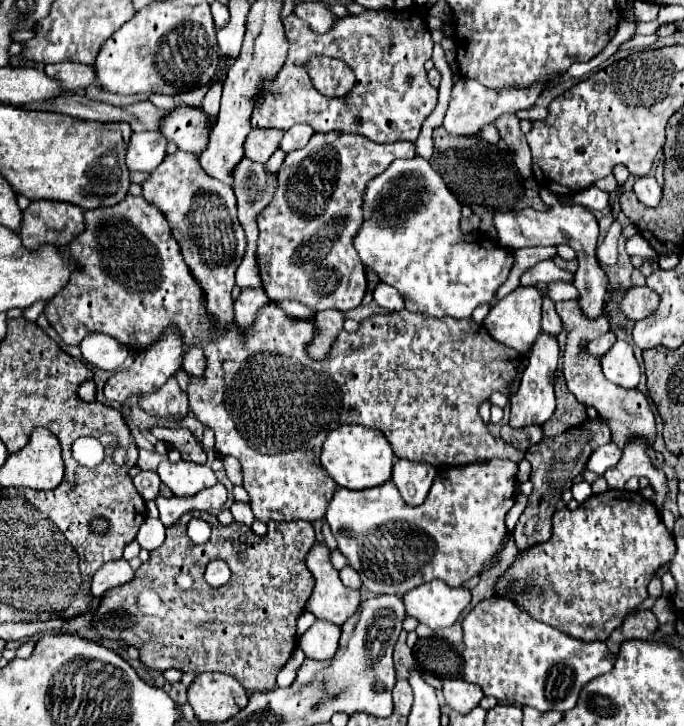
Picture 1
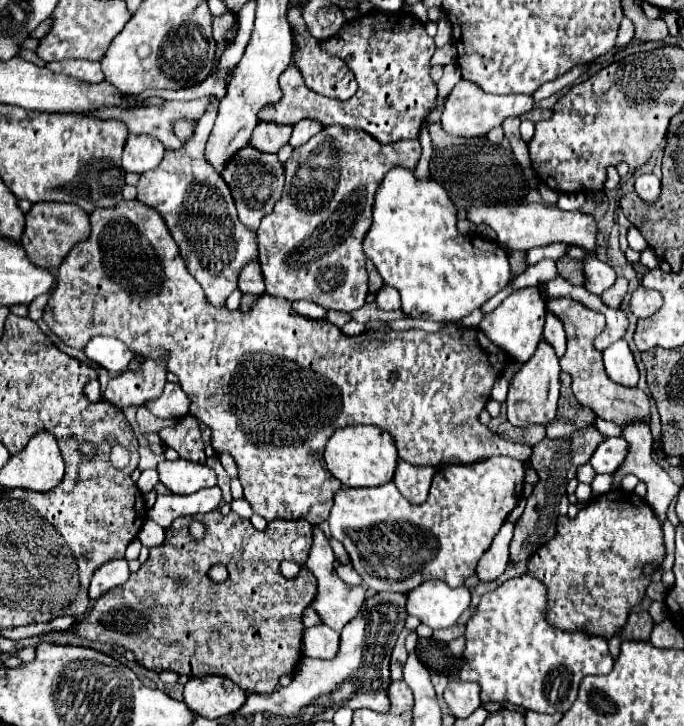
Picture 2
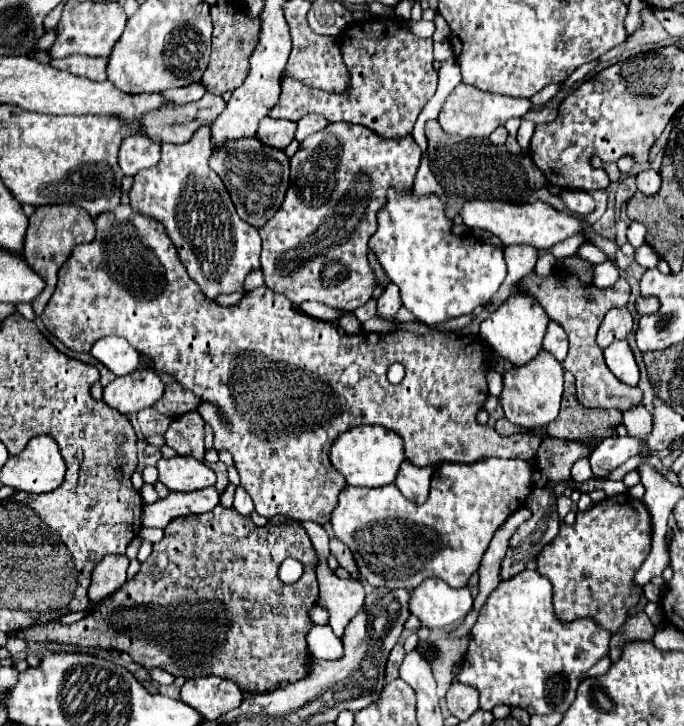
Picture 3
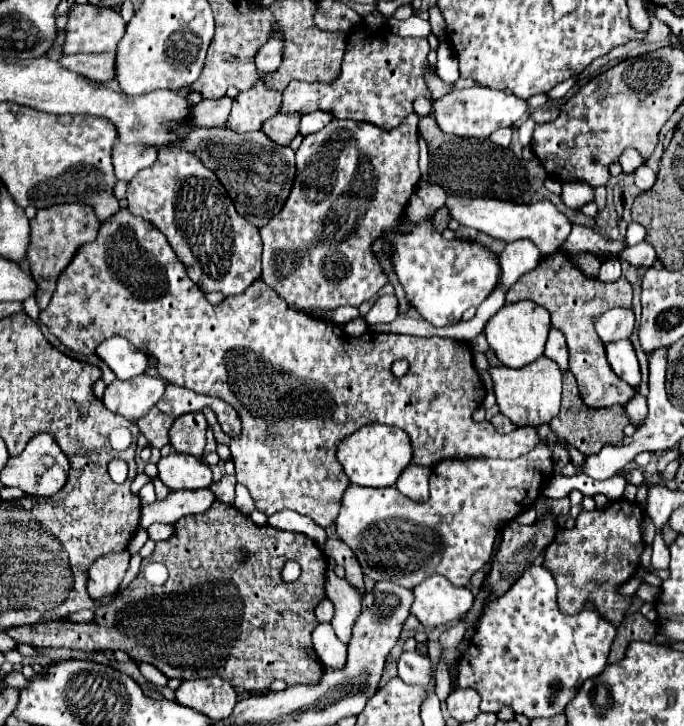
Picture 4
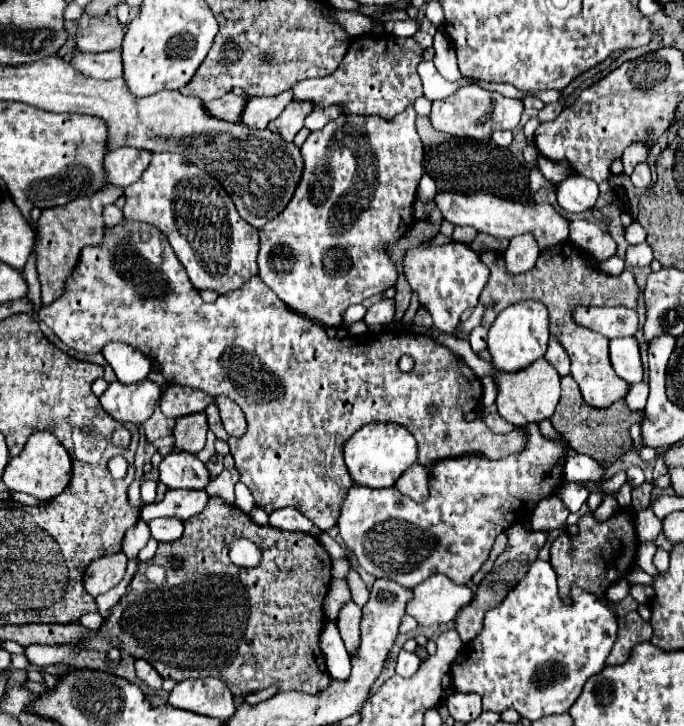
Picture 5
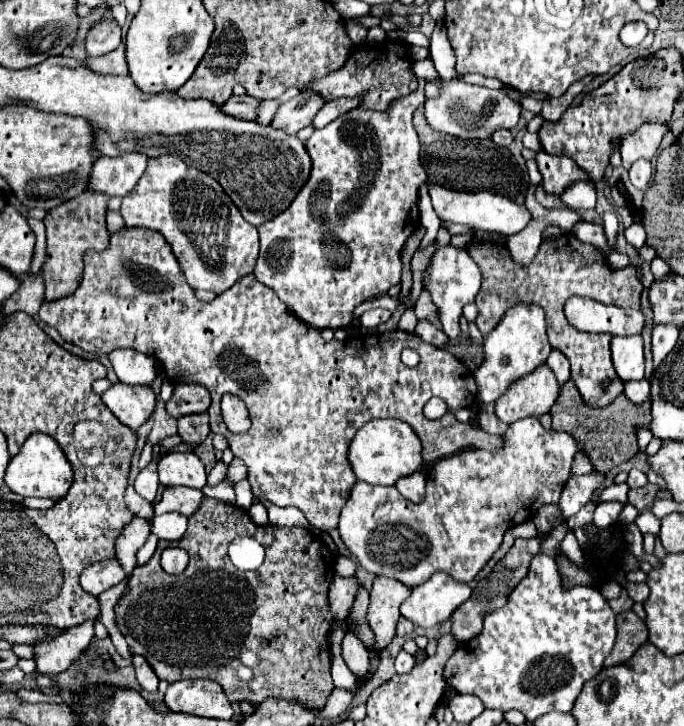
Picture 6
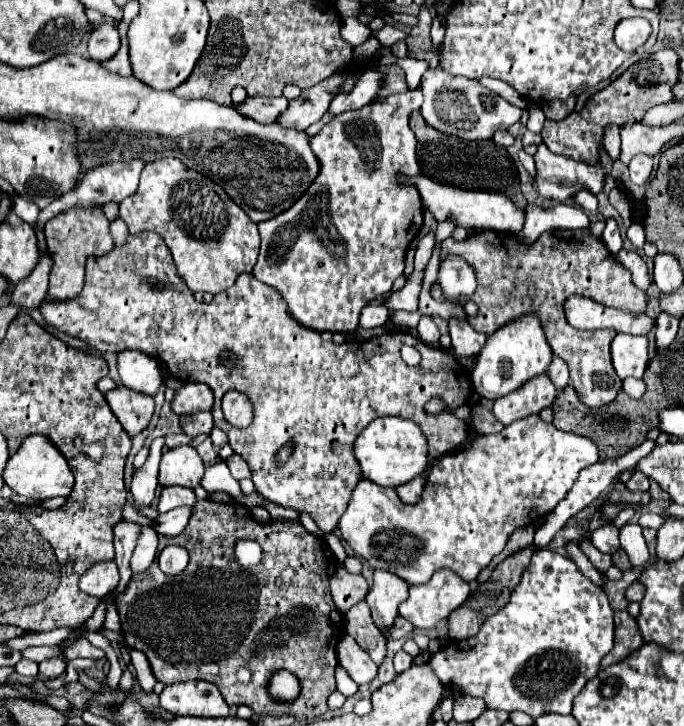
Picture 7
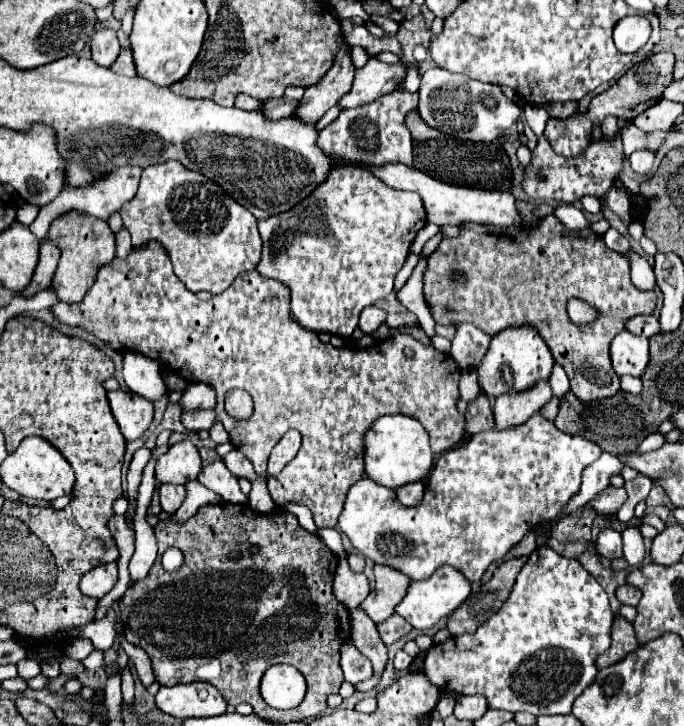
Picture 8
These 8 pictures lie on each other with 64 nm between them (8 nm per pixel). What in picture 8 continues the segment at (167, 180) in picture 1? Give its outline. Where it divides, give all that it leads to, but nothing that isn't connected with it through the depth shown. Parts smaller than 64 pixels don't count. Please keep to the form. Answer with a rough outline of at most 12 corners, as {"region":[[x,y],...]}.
{"region":[[176,160],[120,208],[190,292],[254,270],[256,218]]}

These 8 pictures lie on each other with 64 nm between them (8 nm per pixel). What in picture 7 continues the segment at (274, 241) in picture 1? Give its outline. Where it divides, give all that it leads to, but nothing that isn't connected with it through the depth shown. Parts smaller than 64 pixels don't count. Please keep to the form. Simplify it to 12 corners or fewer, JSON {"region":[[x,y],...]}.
{"region":[[422,88],[310,140],[320,176],[258,224],[254,276],[352,332],[422,228]]}

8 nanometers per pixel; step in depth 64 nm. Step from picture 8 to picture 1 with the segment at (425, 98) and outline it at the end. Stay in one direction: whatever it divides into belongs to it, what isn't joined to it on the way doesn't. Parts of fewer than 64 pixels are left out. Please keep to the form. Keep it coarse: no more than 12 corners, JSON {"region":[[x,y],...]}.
{"region":[[562,74],[528,88],[484,88],[460,78],[444,128],[476,134],[500,114],[528,110]]}

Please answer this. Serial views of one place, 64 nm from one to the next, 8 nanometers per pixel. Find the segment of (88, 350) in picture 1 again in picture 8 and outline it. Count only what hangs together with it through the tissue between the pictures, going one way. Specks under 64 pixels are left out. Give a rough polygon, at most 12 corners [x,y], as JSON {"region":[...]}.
{"region":[[124,352],[126,386],[152,402],[164,396],[156,360]]}

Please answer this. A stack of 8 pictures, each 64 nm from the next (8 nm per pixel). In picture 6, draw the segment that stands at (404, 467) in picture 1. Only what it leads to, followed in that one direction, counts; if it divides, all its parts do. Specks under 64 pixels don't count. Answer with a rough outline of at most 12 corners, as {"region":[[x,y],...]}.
{"region":[[420,470],[396,482],[410,502],[424,500],[426,474]]}

